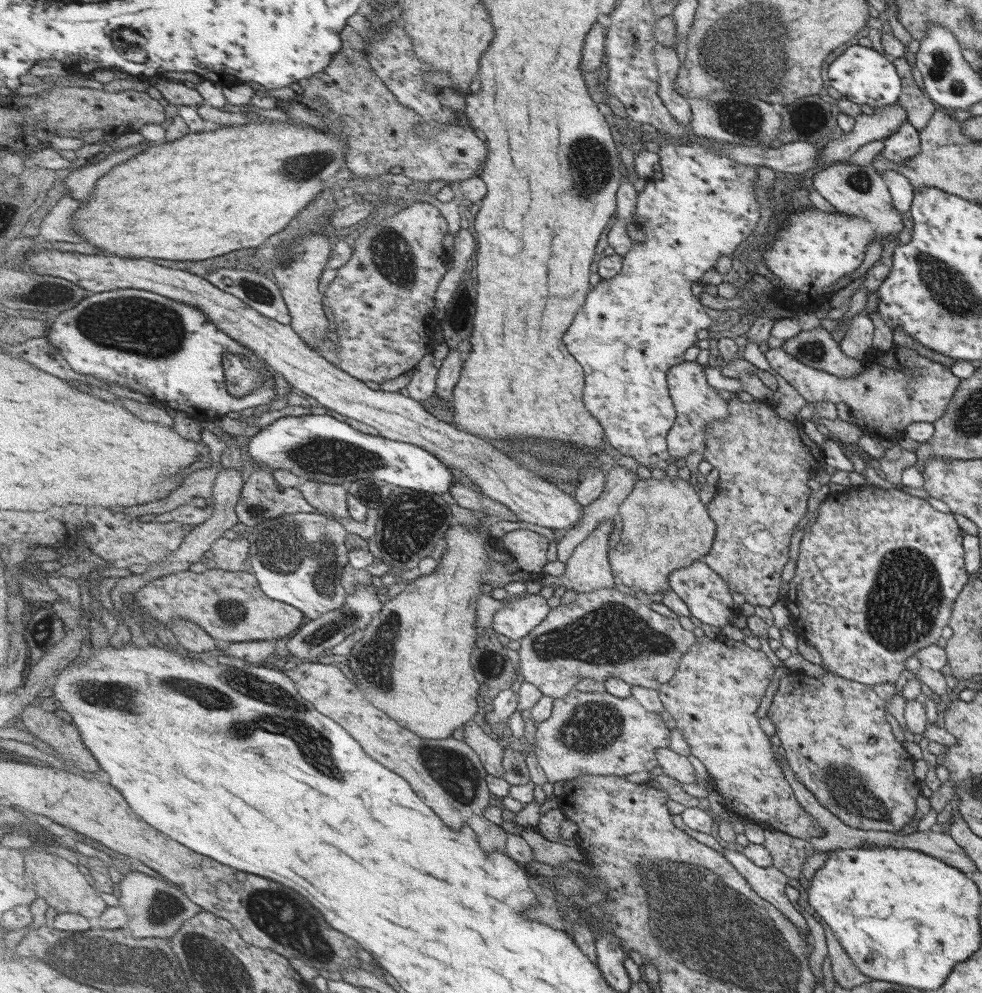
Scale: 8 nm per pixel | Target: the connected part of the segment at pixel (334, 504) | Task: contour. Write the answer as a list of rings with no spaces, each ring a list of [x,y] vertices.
[[[302,480],[297,484],[304,497],[320,512],[352,518],[348,507],[348,492],[346,485]]]

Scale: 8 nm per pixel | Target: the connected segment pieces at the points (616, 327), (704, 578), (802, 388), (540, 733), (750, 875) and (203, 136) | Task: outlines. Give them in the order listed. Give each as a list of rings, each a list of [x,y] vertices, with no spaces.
[[[665,142],[665,146],[661,146],[661,150],[657,151],[658,164],[661,169],[661,178],[654,179],[646,177],[645,187],[638,194],[636,222],[635,225],[639,228],[647,238],[643,243],[635,243],[632,241],[631,249],[624,255],[623,269],[617,277],[605,279],[601,281],[593,292],[588,294],[585,306],[581,307],[577,313],[576,320],[573,321],[573,326],[569,328],[569,334],[565,336],[565,344],[569,346],[569,352],[583,364],[585,372],[587,372],[587,386],[585,386],[585,404],[589,411],[597,417],[597,420],[604,426],[604,431],[610,444],[618,450],[621,455],[631,456],[636,462],[645,468],[659,468],[665,470],[667,462],[673,460],[673,457],[668,453],[667,434],[675,420],[675,412],[671,400],[669,400],[668,386],[665,384],[665,374],[667,368],[681,364],[683,360],[683,352],[687,348],[691,348],[695,344],[695,332],[701,328],[707,328],[711,324],[711,318],[703,310],[701,304],[689,304],[689,300],[693,300],[689,286],[695,281],[699,281],[703,272],[715,266],[715,260],[721,254],[729,255],[733,252],[733,248],[753,230],[753,226],[759,220],[759,206],[757,206],[758,196],[756,190],[753,189],[753,180],[757,180],[755,167],[741,165],[733,162],[731,159],[725,158],[723,155],[717,155],[717,151],[709,149],[709,147],[701,146],[701,143],[693,142]]]
[[[702,560],[674,570],[668,577],[668,585],[687,606],[689,614],[703,624],[723,627],[729,625],[729,620],[735,616],[737,606],[733,604],[731,594],[727,592],[728,583]]]
[[[893,345],[890,349],[871,352],[865,362],[864,372],[858,372],[850,377],[838,377],[826,373],[822,370],[805,366],[804,363],[797,362],[783,348],[767,348],[763,354],[770,368],[784,378],[805,400],[806,402],[832,402],[833,405],[845,404],[849,408],[851,419],[857,420],[859,428],[863,432],[876,432],[880,434],[893,434],[893,432],[907,431],[907,426],[914,422],[933,423],[947,411],[947,407],[955,396],[960,378],[954,376],[949,368],[943,364],[931,361],[925,356],[920,356],[915,350],[908,347]]]
[[[573,689],[564,698],[558,698],[554,704],[554,711],[549,720],[535,722],[537,728],[536,740],[530,746],[525,740],[517,740],[510,734],[504,734],[503,741],[506,750],[521,752],[523,756],[533,751],[535,758],[547,776],[550,783],[559,780],[579,778],[586,774],[600,774],[601,776],[627,776],[635,772],[650,772],[657,764],[655,751],[669,745],[670,729],[663,723],[659,713],[645,710],[641,702],[633,695],[629,698],[617,698],[610,692],[586,693]]]
[[[724,849],[722,853],[757,895],[780,910],[781,914],[785,915],[785,918],[788,918],[789,922],[792,922],[803,936],[807,936],[808,928],[803,917],[791,905],[784,892],[785,885],[790,883],[788,877],[777,870],[776,867],[757,866],[748,858],[745,858],[741,852]]]
[[[269,121],[265,123],[251,122],[247,125],[232,127],[211,126],[210,129],[202,133],[190,133],[177,141],[158,142],[157,145],[139,153],[133,160],[129,160],[127,164],[123,163],[110,170],[93,188],[95,194],[91,193],[93,196],[91,210],[89,210],[89,204],[83,206],[82,202],[82,207],[74,214],[74,227],[79,226],[81,234],[91,244],[95,244],[103,250],[109,250],[111,254],[119,254],[119,256],[149,256],[149,258],[163,258],[163,260],[207,260],[207,258],[229,254],[233,250],[255,248],[261,246],[263,242],[267,242],[273,234],[283,232],[283,228],[287,228],[291,224],[291,220],[301,212],[301,209],[307,208],[325,190],[325,187],[330,185],[332,176],[335,176],[348,162],[345,155],[348,154],[349,149],[351,149],[351,144],[343,135],[296,122],[287,124],[287,122]]]

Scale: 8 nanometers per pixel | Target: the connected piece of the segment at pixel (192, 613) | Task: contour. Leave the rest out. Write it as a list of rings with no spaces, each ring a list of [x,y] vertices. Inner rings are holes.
[[[209,566],[202,573],[191,570],[153,578],[133,594],[133,608],[126,612],[143,631],[153,633],[153,627],[144,621],[145,616],[170,628],[175,619],[196,623],[219,641],[261,642],[262,639],[281,642],[295,634],[303,624],[303,612],[295,606],[272,599],[250,570],[230,572]]]

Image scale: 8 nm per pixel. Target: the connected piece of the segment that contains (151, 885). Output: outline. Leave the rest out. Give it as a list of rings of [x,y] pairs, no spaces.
[[[127,872],[120,882],[119,902],[132,918],[127,928],[139,938],[171,939],[190,918],[203,911],[202,906],[192,902],[178,886],[158,880],[141,872]]]

